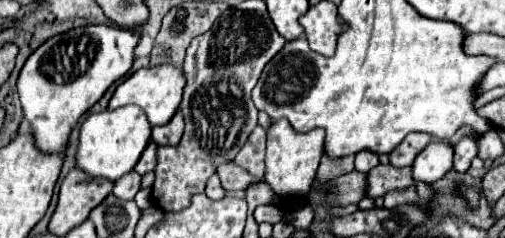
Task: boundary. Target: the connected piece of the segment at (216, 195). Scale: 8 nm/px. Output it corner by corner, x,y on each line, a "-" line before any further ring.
214,174
214,176
208,180
208,184
206,184
206,196
212,198
212,200
220,200
220,198
226,196
224,188
220,186
220,178
218,178
218,174

